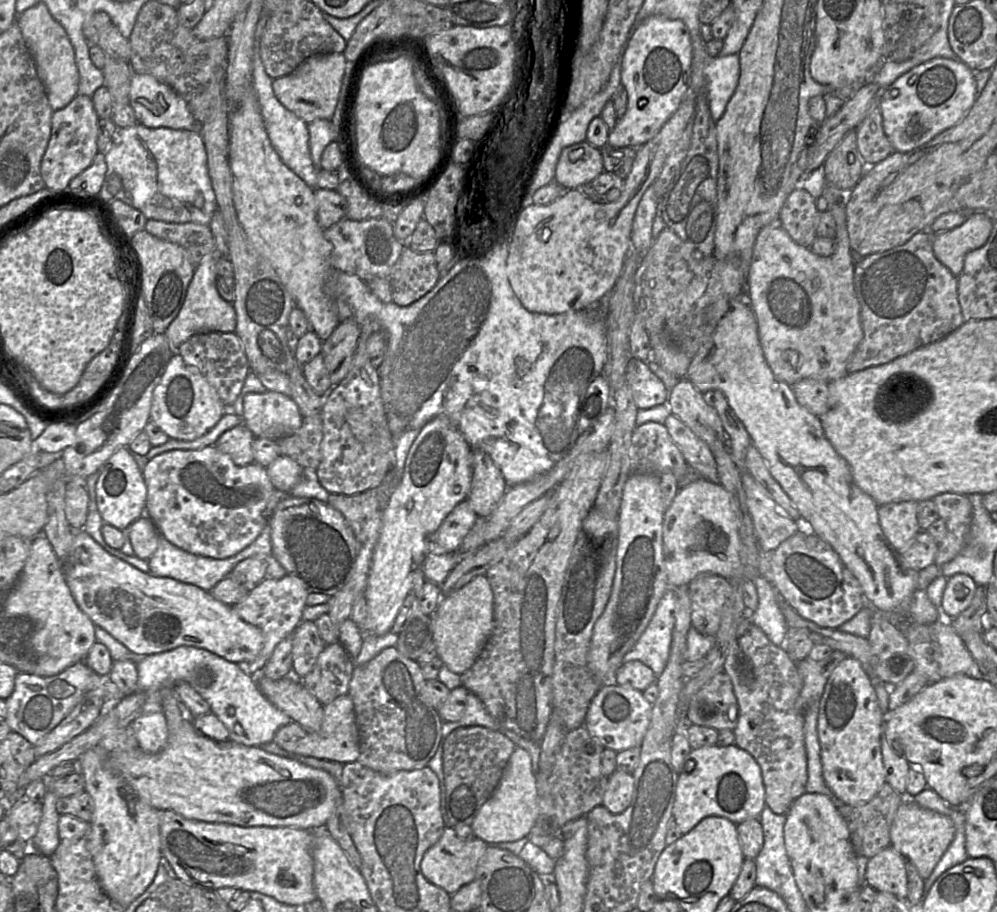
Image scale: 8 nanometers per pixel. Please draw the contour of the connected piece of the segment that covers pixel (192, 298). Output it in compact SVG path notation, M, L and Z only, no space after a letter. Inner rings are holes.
M214 251L207 255L195 268L184 303L178 315L164 333L173 350L177 351L182 343L196 334L235 332L237 317L233 304L225 301L216 288L215 267L219 256L225 255L219 255L217 251Z

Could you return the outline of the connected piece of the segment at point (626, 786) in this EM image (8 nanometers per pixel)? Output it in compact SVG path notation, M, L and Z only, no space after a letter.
M615 771L608 777L602 806L612 814L624 812L630 805L634 790L634 780L630 773Z

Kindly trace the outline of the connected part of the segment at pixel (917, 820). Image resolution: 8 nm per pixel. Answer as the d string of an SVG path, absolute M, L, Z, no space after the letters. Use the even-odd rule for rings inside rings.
M904 801L897 809L890 829L891 846L915 865L925 881L952 843L955 832L955 825L948 816L924 808L915 801Z

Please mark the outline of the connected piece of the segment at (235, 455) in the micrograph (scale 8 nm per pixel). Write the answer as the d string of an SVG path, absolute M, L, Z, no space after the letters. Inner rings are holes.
M242 423L224 432L213 445L221 452L227 454L238 466L254 463L252 442L255 436Z

